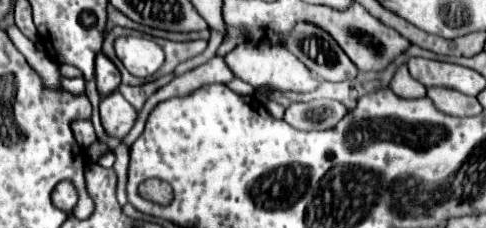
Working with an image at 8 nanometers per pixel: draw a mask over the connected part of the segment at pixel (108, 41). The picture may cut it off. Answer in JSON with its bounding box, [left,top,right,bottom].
[101,27,125,61]

